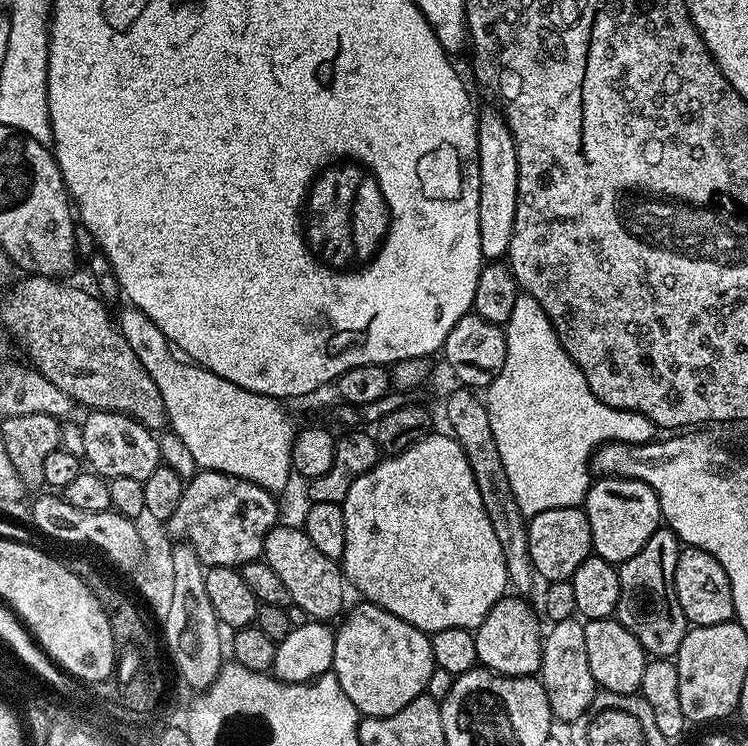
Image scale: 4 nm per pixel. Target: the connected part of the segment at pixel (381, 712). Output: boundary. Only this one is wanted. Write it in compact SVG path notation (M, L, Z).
M360 602L360 605L352 613L350 612L339 621L340 628L338 624L335 629L336 641L334 642L332 671L336 673L342 690L346 690L346 698L354 702L361 717L389 716L402 710L402 706L414 702L414 698L425 695L430 682L430 674L437 667L429 633L410 626L410 622L390 614L385 608L379 608L377 604Z

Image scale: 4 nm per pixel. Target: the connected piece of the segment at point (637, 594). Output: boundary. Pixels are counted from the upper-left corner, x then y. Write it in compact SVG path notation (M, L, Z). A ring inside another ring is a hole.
M661 526L654 534L650 534L650 542L646 542L646 546L642 546L634 558L618 568L620 597L614 613L615 619L626 626L634 638L638 638L645 653L652 658L675 657L690 627L674 590L674 570L678 566L681 547L675 532L667 526Z

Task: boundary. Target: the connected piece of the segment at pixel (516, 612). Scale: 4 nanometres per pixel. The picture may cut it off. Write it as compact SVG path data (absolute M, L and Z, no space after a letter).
M505 594L474 629L478 661L483 667L502 676L536 676L539 673L542 620L526 601L519 595Z

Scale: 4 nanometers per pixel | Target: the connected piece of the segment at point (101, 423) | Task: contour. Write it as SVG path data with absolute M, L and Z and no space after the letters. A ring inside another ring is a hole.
M95 410L87 413L88 417L82 420L82 446L84 447L83 459L91 471L97 472L105 478L138 478L145 480L162 466L159 452L159 442L153 429L142 426L134 418L121 412L98 412Z

